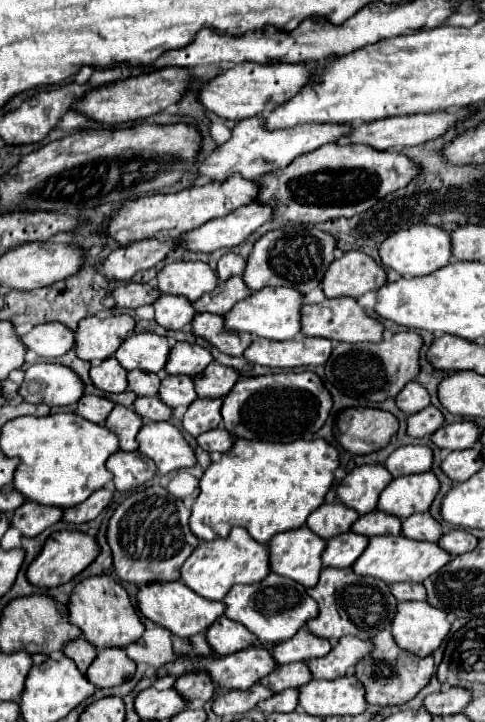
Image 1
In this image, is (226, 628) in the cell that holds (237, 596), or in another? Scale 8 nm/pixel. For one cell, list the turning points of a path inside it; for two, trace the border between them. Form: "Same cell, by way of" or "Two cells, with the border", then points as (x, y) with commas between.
Two cells, with the border (225, 614), (230, 619), (245, 625), (256, 635), (257, 639)

